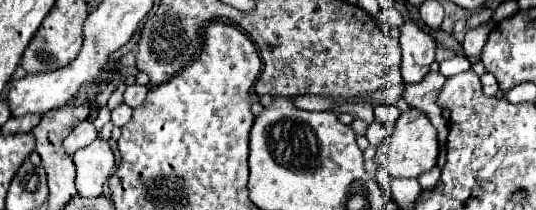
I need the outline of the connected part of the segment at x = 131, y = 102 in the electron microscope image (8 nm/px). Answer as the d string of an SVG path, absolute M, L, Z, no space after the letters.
M138 83L128 85L126 91L124 91L124 103L126 103L128 107L138 107L138 105L144 101L146 93L148 93L148 87L142 87L142 85L138 85Z

